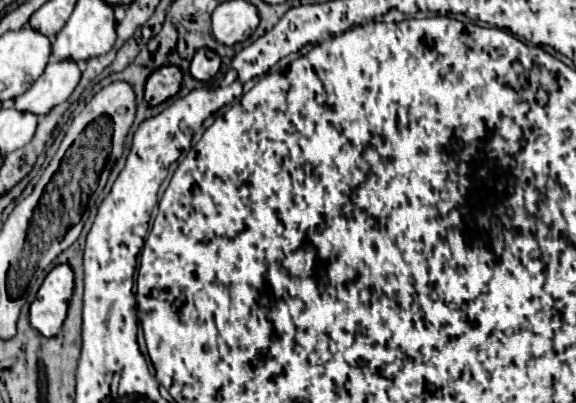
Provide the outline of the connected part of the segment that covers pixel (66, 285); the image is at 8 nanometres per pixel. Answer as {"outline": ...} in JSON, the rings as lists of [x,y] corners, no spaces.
{"outline":[[[69,264],[55,266],[43,280],[37,298],[31,304],[31,326],[43,336],[55,336],[67,316],[69,298],[73,292],[73,270]]]}

